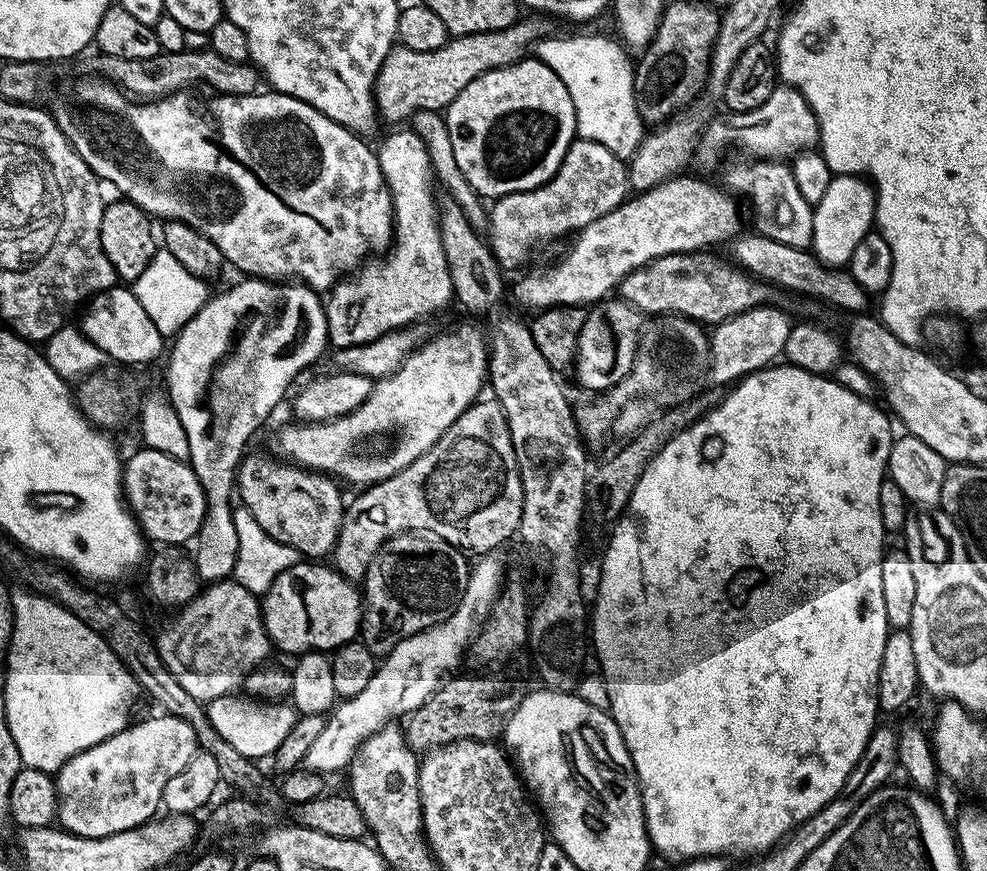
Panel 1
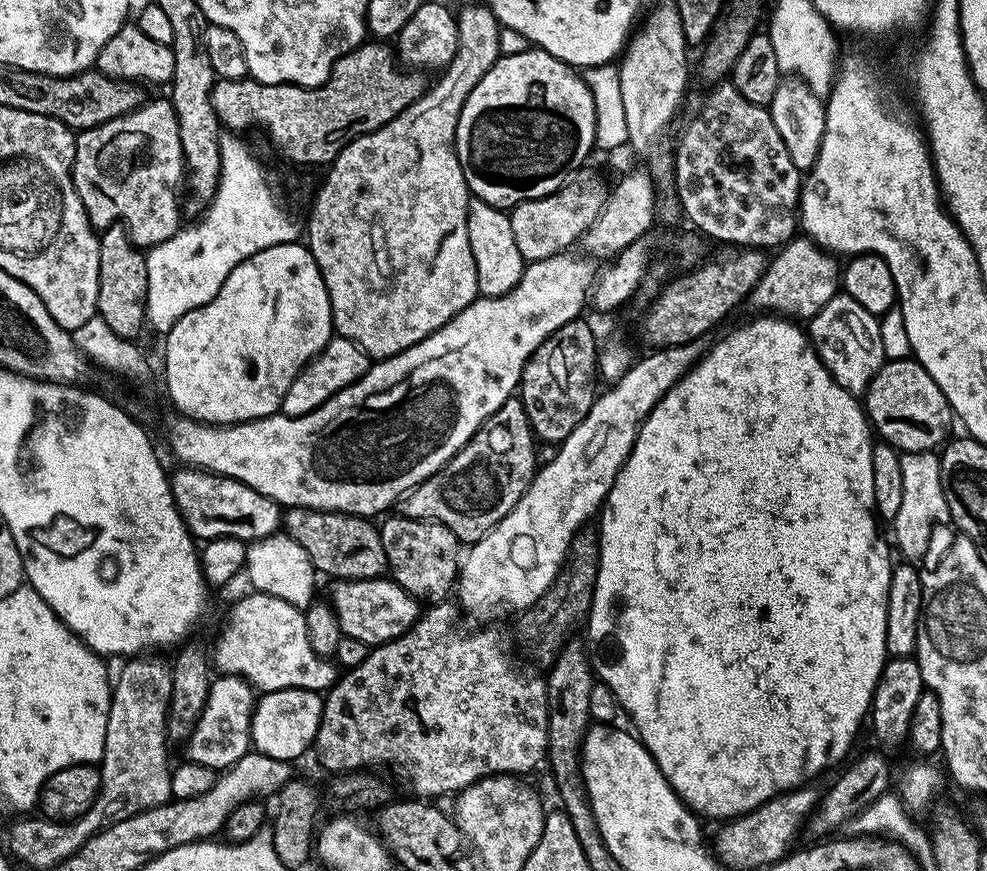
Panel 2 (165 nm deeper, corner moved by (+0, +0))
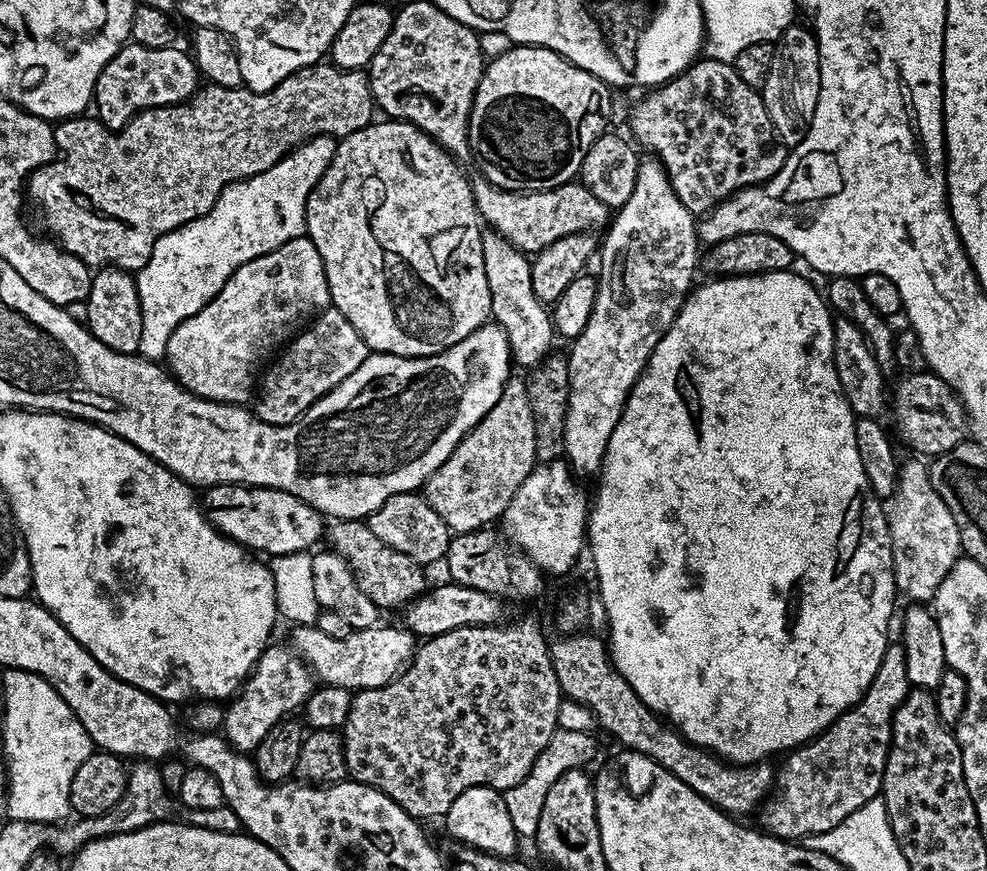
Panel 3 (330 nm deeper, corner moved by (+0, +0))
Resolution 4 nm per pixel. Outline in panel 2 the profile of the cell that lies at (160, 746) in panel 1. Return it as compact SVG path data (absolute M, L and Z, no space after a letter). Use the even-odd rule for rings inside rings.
M217 675L211 681L208 700L186 741L187 759L217 770L236 764L252 748L252 711L257 699L252 685L240 676Z

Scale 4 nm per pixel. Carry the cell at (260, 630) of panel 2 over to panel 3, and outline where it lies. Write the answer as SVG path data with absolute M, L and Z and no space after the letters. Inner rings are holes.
M296 626L291 629L291 647L308 665L317 681L334 688L359 690L381 688L389 684L411 661L414 655L414 637L407 628L357 628L346 638L330 638L315 626Z

